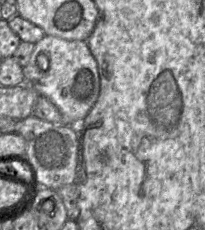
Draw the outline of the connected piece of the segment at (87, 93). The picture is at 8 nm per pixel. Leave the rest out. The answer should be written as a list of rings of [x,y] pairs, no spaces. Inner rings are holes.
[[[45,35],[35,43],[33,52],[26,66],[23,67],[24,82],[40,96],[49,99],[61,112],[64,124],[78,126],[87,116],[100,93],[98,64],[92,55],[87,41],[66,40],[52,35]],[[40,53],[49,56],[49,68],[46,71],[36,64]]]

